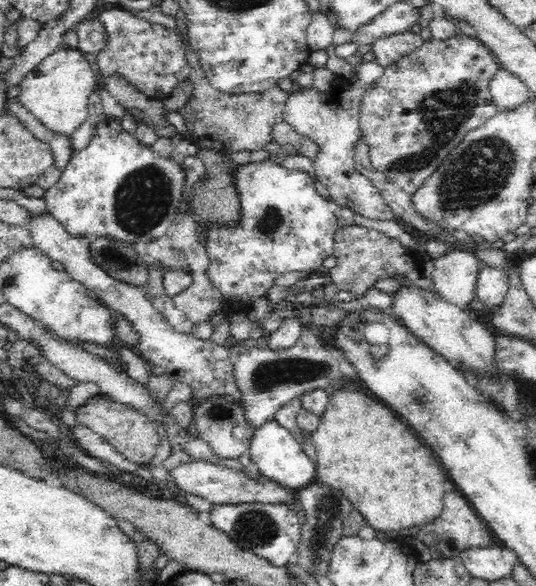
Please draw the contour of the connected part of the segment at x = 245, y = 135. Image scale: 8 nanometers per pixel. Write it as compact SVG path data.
M187 43L185 50L191 66L189 79L195 84L190 100L178 110L191 132L187 138L196 143L199 148L208 149L211 153L262 150L266 144L270 144L273 141L273 128L284 122L290 91L272 87L261 93L221 92L209 83L194 54L195 49Z

